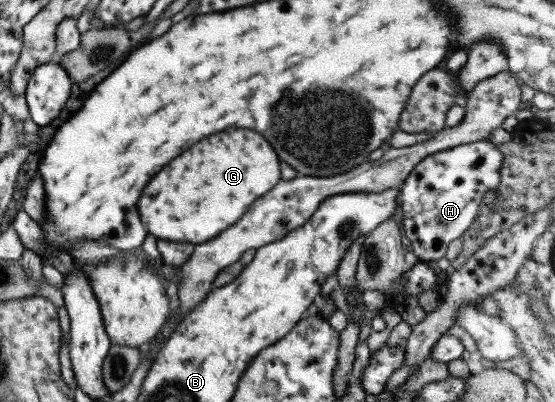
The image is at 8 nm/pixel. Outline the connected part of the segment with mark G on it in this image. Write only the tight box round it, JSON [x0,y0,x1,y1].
[138,129,280,246]

